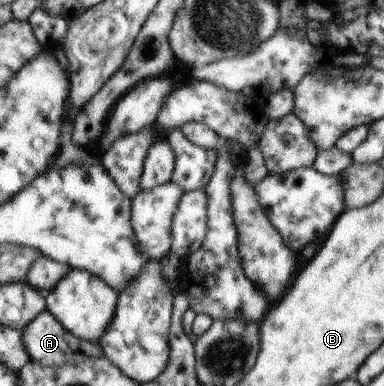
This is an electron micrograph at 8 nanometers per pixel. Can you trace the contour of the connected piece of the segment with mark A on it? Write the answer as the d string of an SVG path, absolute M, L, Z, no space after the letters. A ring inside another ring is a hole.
M48 309L42 315L39 315L38 319L31 322L28 327L25 327L24 330L23 342L25 342L25 348L28 348L31 361L36 364L64 366L65 364L81 363L87 357L104 356L103 348L99 342L87 341L74 336L69 330L65 329L65 326Z

